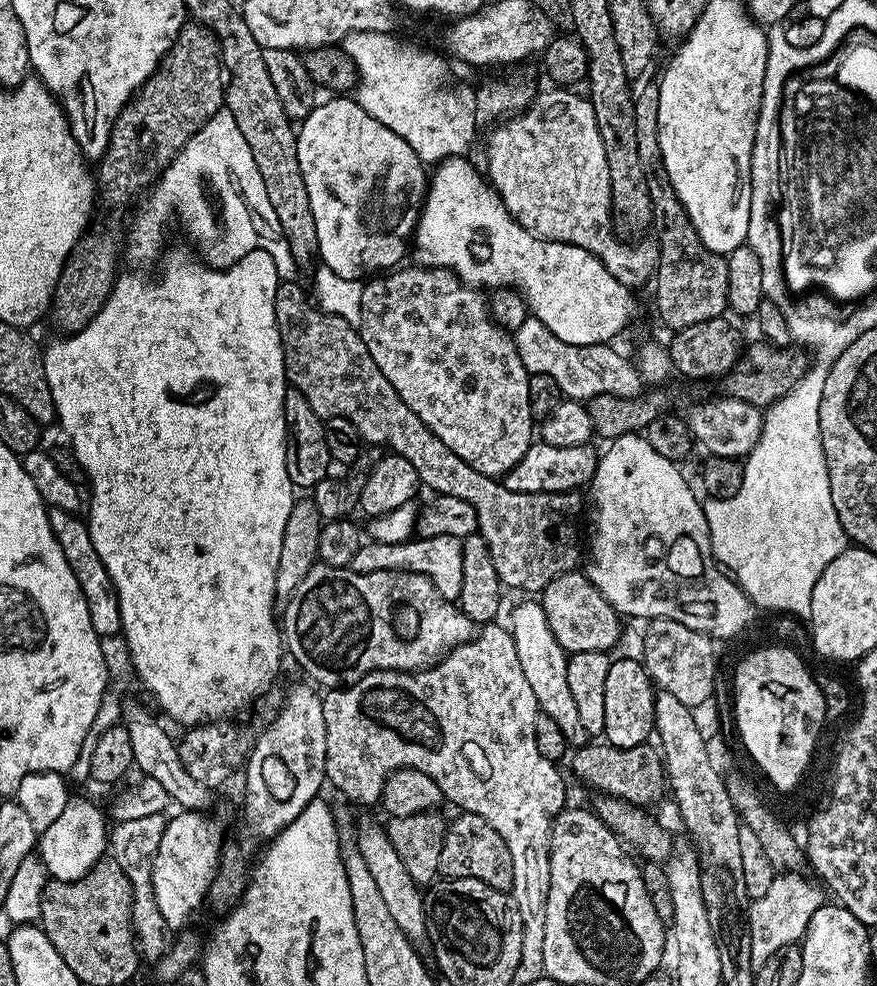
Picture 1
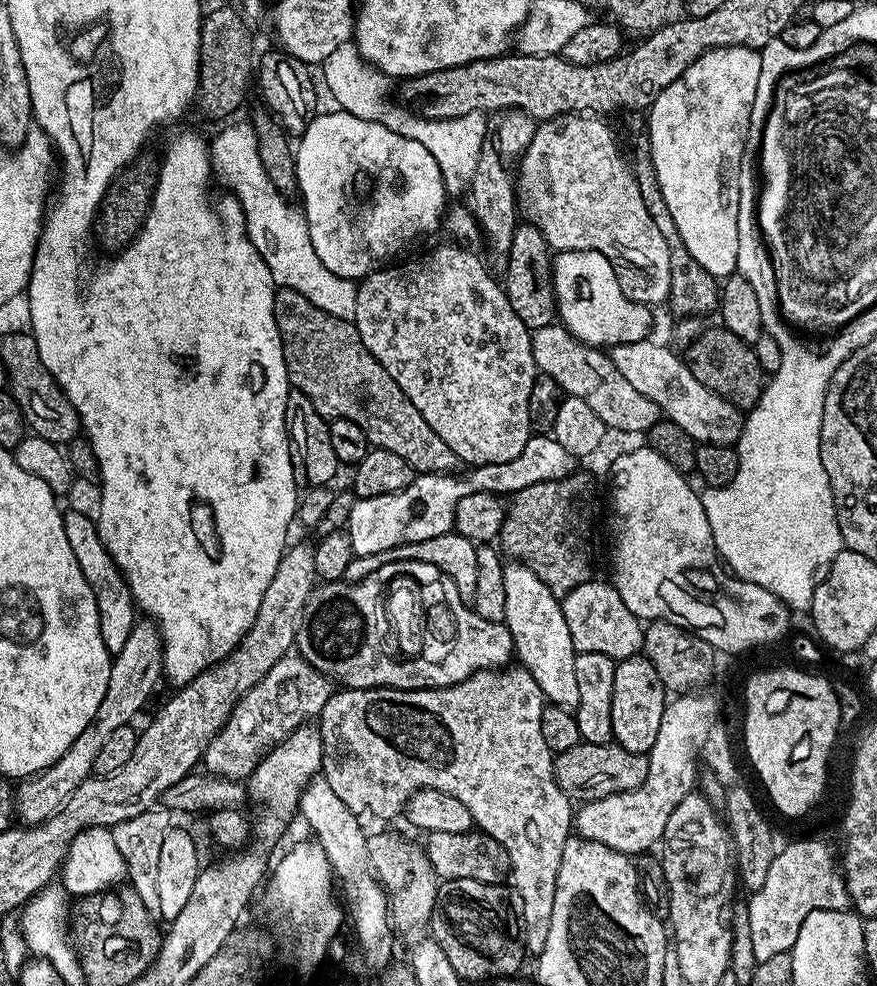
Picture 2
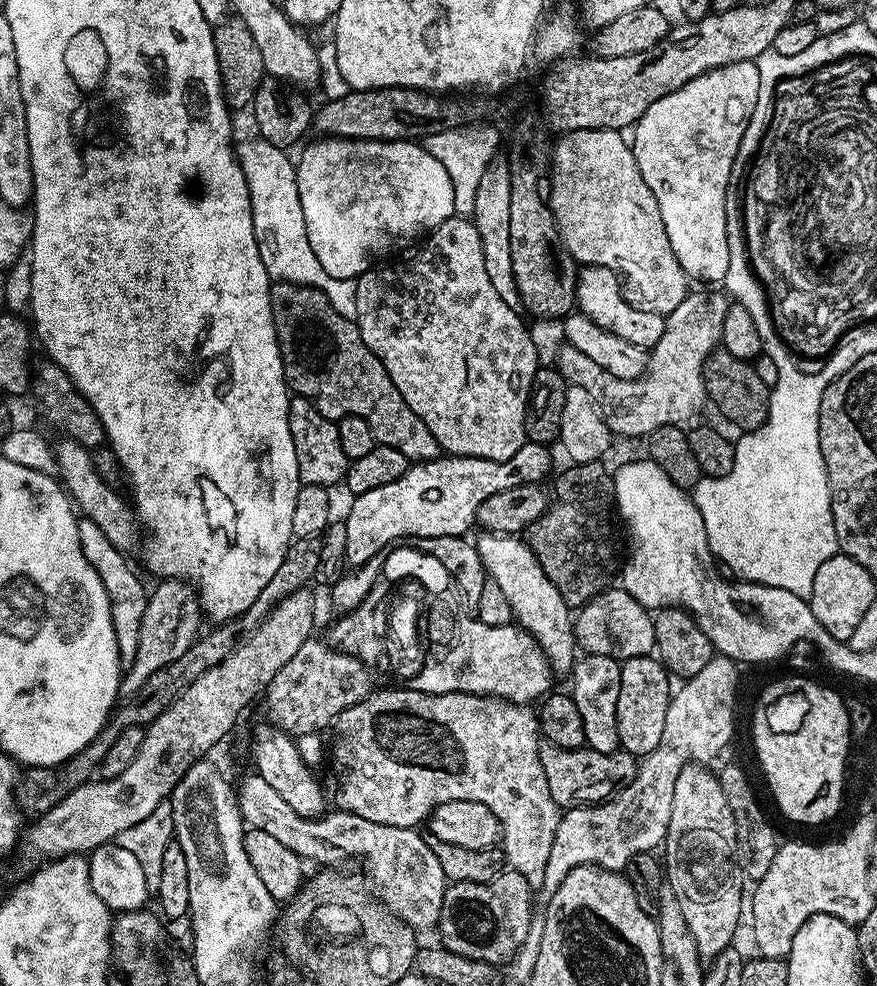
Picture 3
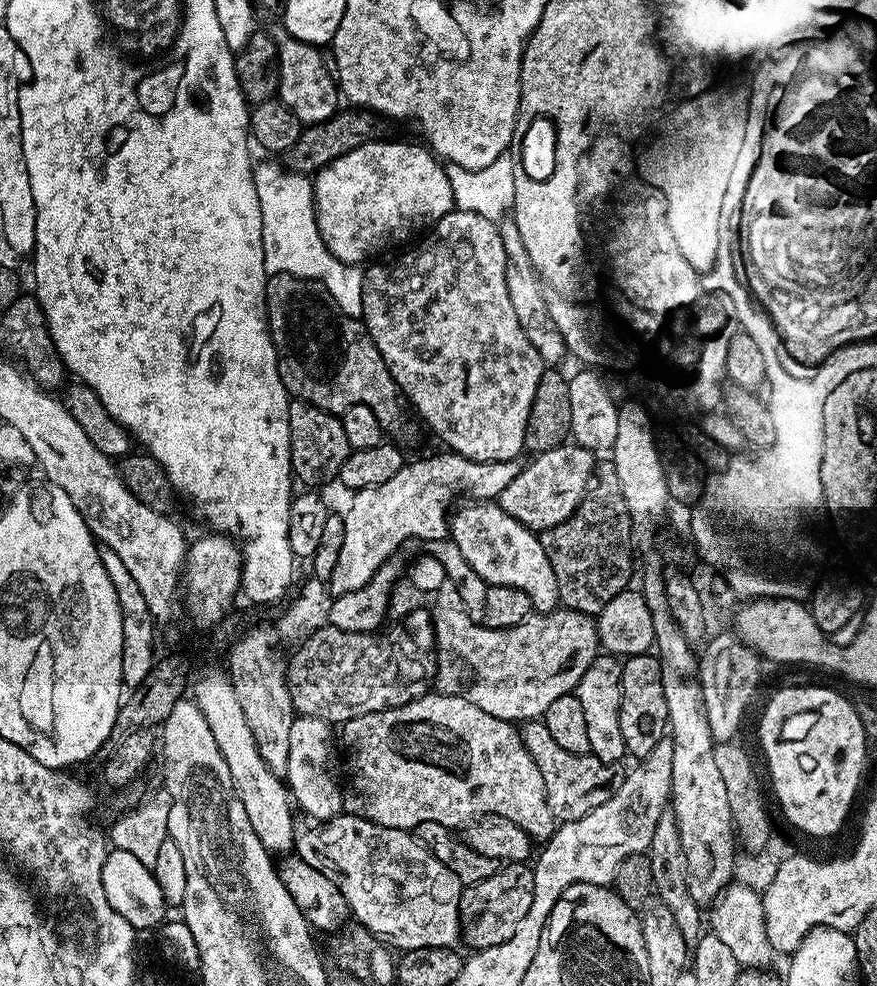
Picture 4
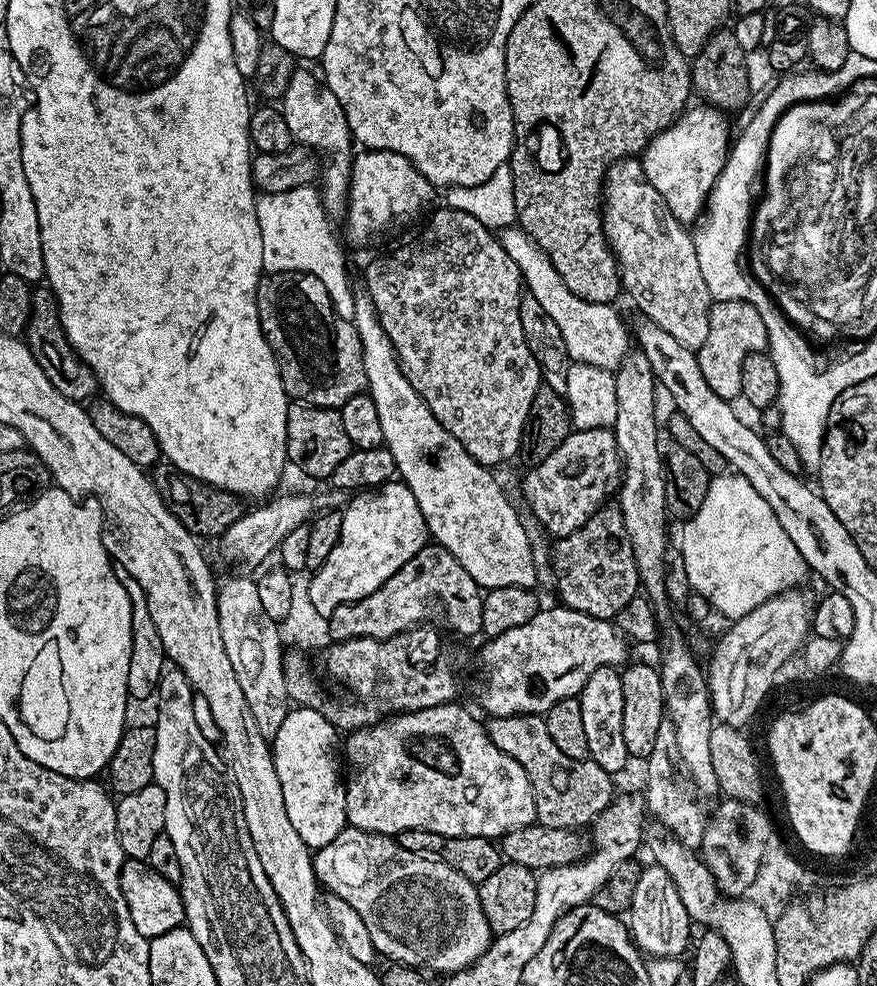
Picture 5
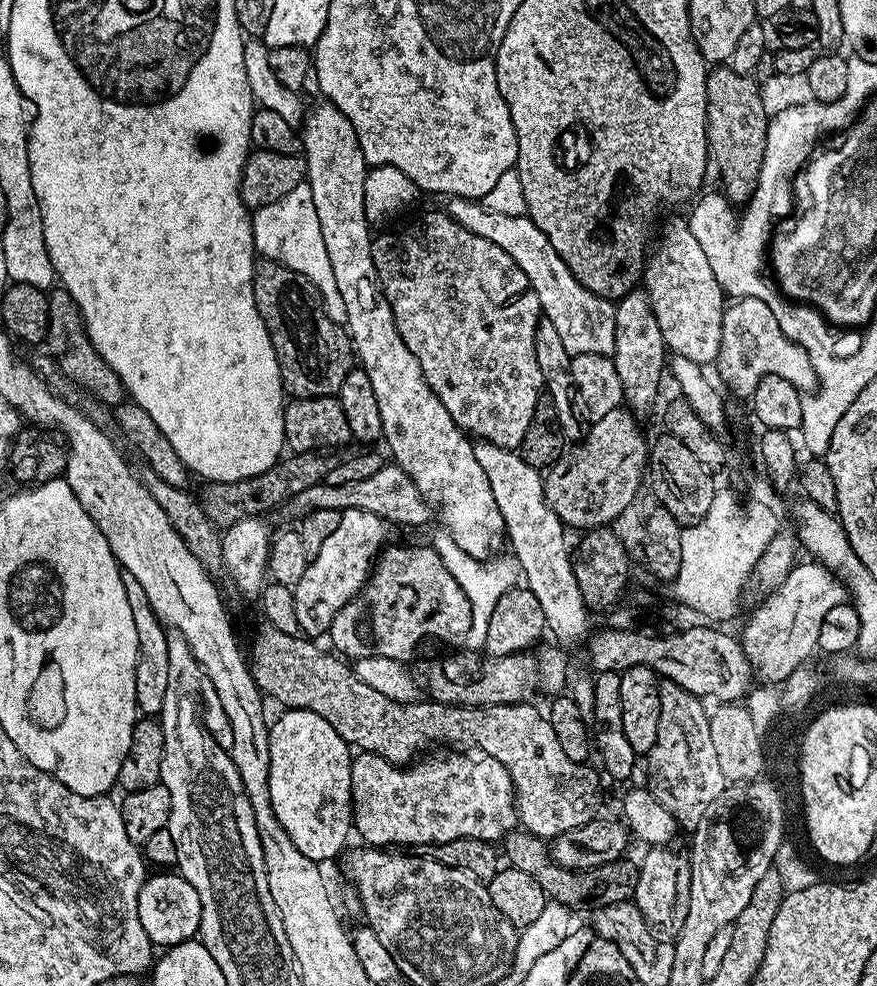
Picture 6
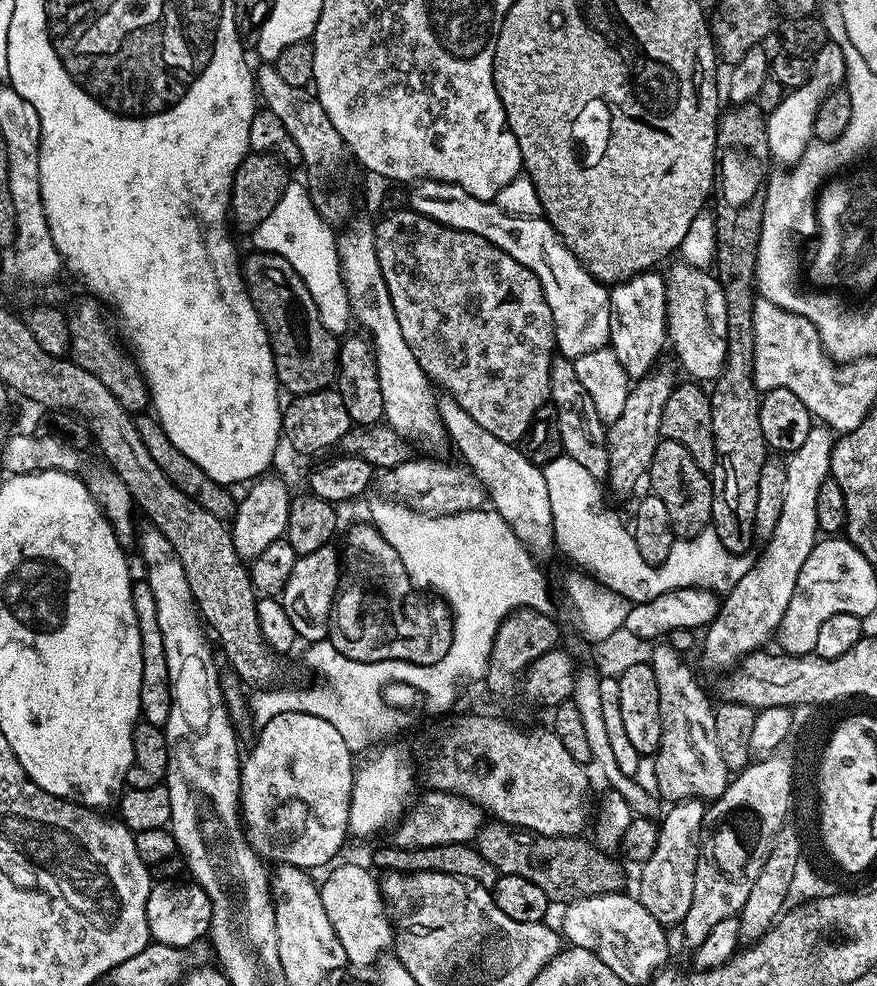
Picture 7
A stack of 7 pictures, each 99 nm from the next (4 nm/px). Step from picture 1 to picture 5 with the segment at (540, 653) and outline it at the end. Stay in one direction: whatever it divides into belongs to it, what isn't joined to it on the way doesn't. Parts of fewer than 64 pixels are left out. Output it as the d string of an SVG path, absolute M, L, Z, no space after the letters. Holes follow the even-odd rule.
M366 294L357 295L354 302L352 325L358 330L358 338L362 342L362 360L366 366L366 392L371 396L378 410L378 422L382 422L383 447L394 454L396 471L399 479L414 494L414 502L418 502L418 510L422 510L424 521L428 527L428 535L435 543L444 548L458 562L462 562L462 570L474 578L478 585L495 586L509 584L535 589L536 585L536 556L532 553L532 540L520 521L514 505L508 501L504 488L491 476L489 469L479 464L473 456L434 418L430 406L406 382L406 374L402 374L402 366L396 358L396 351L386 338L386 330L382 330L382 322L378 322L378 314L374 310L371 298Z

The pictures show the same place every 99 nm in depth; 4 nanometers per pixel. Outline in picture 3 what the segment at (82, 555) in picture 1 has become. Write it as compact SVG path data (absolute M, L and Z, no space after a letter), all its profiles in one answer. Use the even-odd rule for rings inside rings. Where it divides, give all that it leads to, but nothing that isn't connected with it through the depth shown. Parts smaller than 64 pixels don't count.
M87 518L77 519L78 542L82 542L82 554L86 554L86 562L94 566L98 578L102 578L102 586L106 586L106 598L110 602L110 618L114 626L114 638L118 642L118 654L121 665L127 666L134 662L134 654L138 648L138 630L142 630L142 614L146 614L146 602L150 595L149 589L144 589L140 576L128 565L129 557L119 552L106 538L106 530L98 526L98 522Z

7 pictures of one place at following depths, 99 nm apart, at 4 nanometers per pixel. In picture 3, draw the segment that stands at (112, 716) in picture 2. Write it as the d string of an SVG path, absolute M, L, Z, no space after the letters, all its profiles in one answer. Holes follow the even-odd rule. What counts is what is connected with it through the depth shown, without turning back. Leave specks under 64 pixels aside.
M164 578L155 589L151 589L148 601L146 602L146 614L142 614L142 630L138 630L138 648L134 654L134 662L127 665L120 682L120 691L124 694L135 694L147 682L155 671L162 670L170 666L176 659L181 658L182 654L191 647L193 641L201 635L200 620L202 621L202 601L193 585L171 578Z

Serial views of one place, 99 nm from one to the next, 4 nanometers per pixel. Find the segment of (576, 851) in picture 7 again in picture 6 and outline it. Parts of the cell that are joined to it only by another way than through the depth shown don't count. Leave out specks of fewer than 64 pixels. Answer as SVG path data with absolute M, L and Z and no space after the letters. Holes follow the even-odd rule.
M513 830L503 837L504 852L502 848L502 856L504 856L511 867L522 870L522 874L530 874L530 878L534 878L534 882L538 882L538 886L542 886L545 897L549 901L564 904L569 910L576 908L589 908L595 910L597 908L605 908L611 904L626 904L633 899L635 887L638 885L639 867L637 861L629 858L621 858L614 862L606 862L606 866L598 866L591 868L585 872L575 872L569 868L563 868L553 862L549 849L546 847L545 841L539 836L533 836L531 832L523 830Z

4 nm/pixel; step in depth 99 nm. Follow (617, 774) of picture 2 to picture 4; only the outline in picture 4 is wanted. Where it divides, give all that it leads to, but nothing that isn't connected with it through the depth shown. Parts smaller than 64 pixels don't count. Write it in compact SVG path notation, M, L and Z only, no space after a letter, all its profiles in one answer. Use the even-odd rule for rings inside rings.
M543 719L527 721L519 733L530 758L534 758L534 766L538 766L538 774L542 774L542 782L546 786L546 802L557 821L582 818L582 814L594 810L594 806L602 806L602 802L612 797L618 783L617 769L613 765L604 764L591 754L579 756L570 754L570 750L562 750L562 746L550 738L550 730L546 730Z

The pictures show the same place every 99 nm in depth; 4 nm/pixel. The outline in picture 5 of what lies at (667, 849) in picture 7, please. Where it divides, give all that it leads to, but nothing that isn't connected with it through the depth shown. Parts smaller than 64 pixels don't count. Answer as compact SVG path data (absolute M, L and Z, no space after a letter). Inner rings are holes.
M655 863L645 865L634 890L633 901L626 913L629 932L633 943L643 955L656 959L658 957L681 957L689 949L692 937L692 921L678 895L675 882L664 867Z

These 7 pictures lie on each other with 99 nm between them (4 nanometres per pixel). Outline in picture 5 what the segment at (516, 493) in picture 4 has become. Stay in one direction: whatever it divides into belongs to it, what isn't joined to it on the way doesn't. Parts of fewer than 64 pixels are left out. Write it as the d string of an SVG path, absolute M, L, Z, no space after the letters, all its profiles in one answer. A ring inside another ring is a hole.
M611 428L572 430L550 458L524 473L524 500L533 518L552 538L574 534L619 489L622 461L616 436Z

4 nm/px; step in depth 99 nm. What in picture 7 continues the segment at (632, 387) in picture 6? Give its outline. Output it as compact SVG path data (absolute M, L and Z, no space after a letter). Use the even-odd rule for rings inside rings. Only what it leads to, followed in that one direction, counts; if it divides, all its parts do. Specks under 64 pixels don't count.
M659 271L639 272L620 283L611 285L610 298L610 334L608 344L614 354L618 354L618 362L622 362L622 370L626 370L629 381L644 379L657 367L656 359L660 351L666 348L668 340L668 286Z

